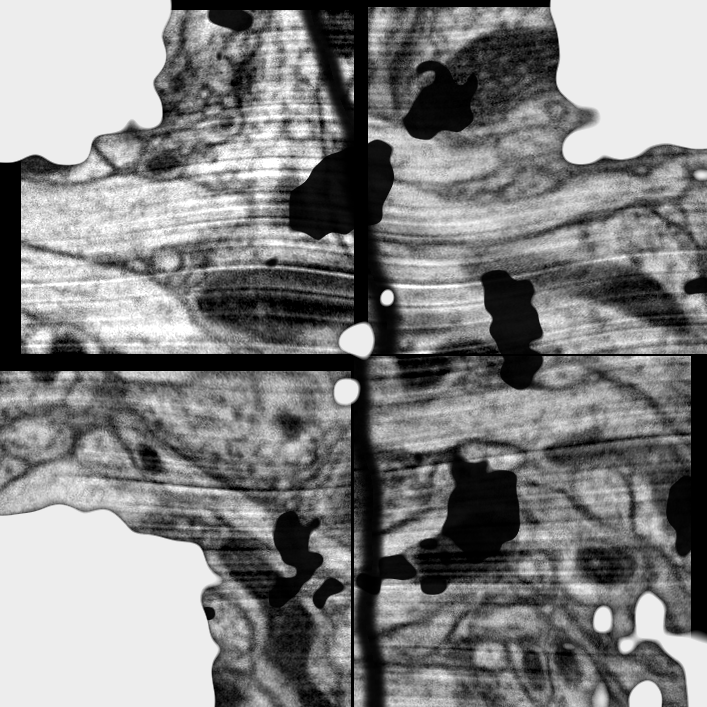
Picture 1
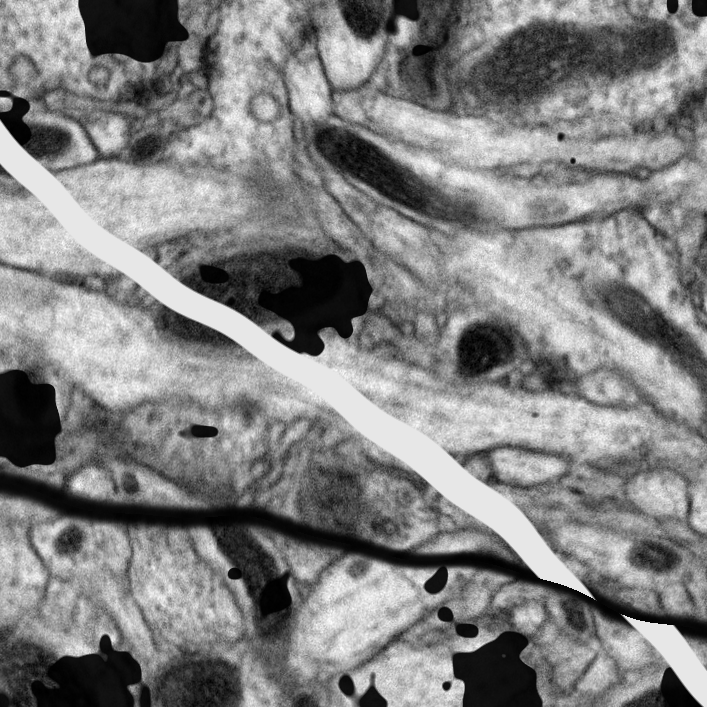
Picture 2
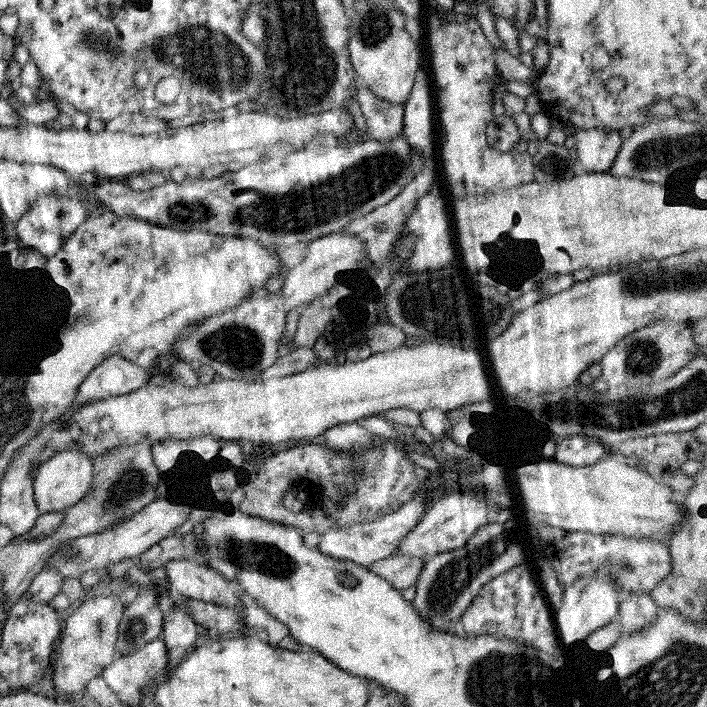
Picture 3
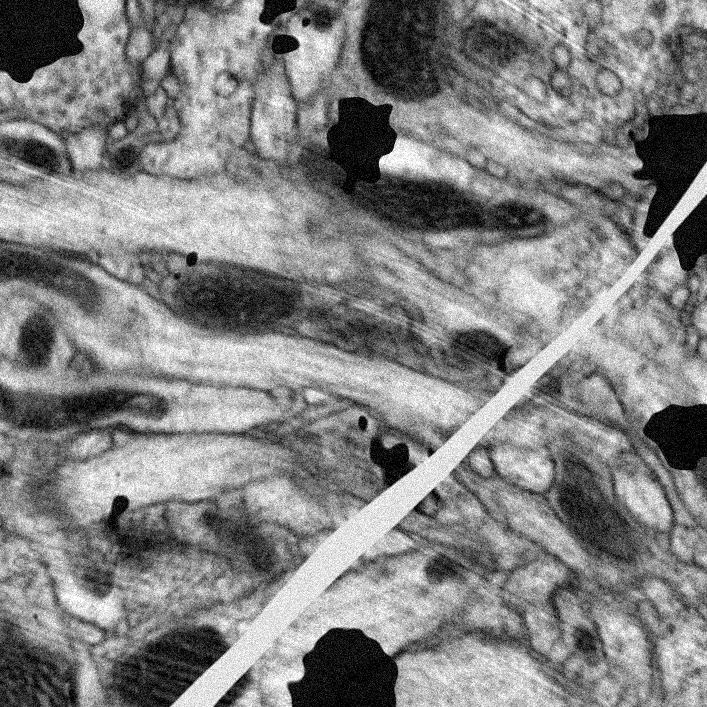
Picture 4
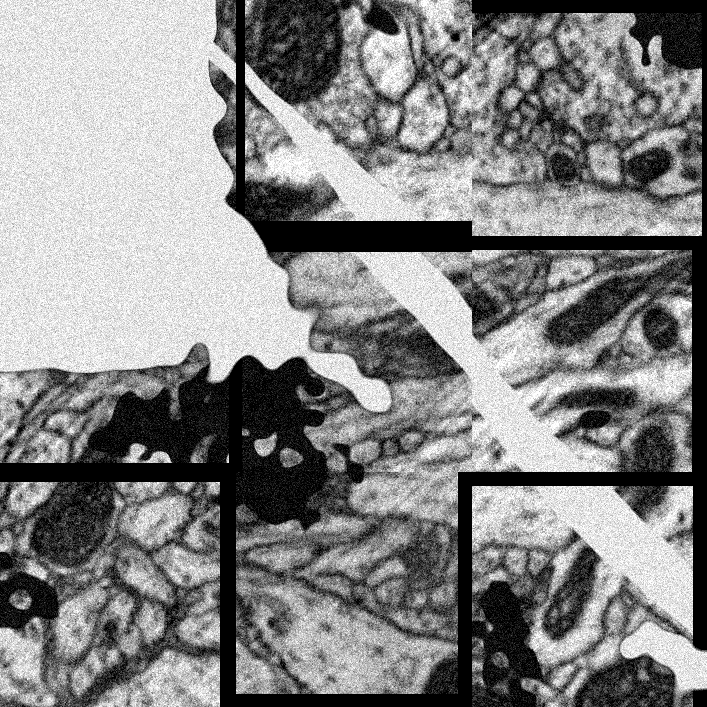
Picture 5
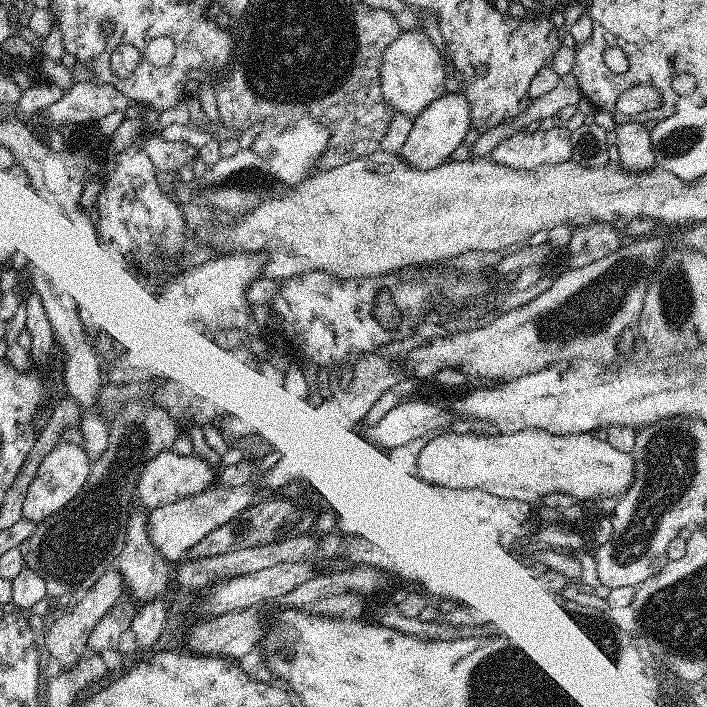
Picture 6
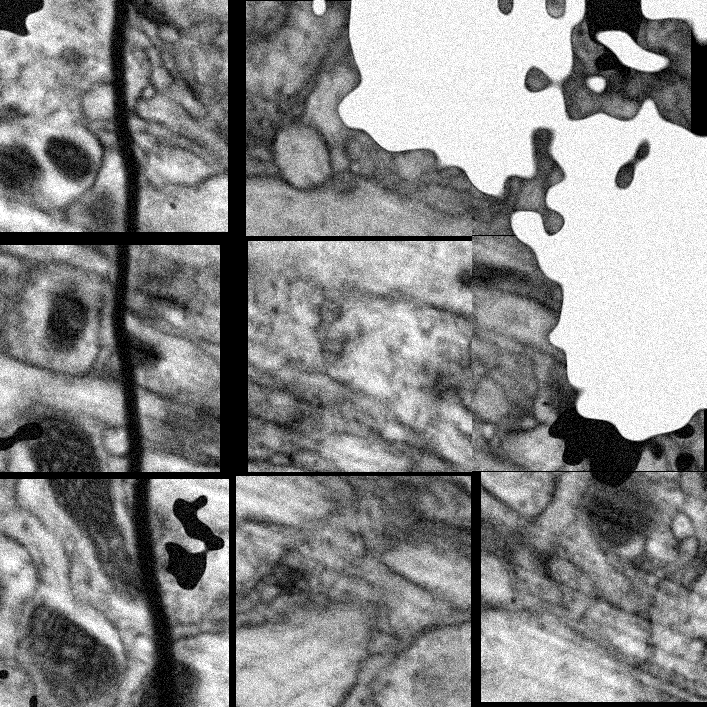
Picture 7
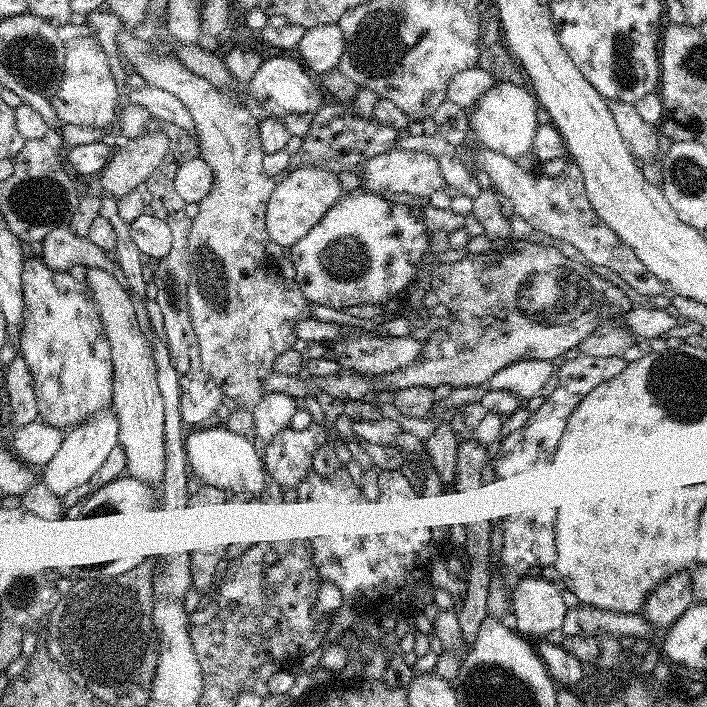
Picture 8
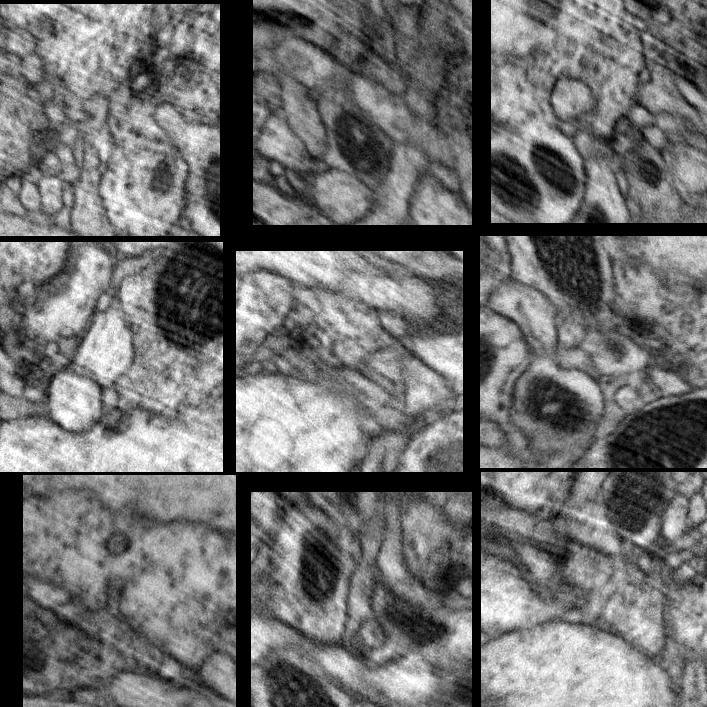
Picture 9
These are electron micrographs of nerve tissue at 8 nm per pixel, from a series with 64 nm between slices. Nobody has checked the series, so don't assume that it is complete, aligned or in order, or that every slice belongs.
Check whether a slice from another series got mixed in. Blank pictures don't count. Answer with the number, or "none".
8

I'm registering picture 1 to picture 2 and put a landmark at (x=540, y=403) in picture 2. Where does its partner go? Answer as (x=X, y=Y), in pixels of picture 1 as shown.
(x=500, y=396)

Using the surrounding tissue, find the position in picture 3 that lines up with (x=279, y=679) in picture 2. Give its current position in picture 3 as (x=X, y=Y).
(x=427, y=674)

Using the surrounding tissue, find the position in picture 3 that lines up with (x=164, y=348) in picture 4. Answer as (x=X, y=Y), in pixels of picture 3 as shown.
(x=503, y=366)

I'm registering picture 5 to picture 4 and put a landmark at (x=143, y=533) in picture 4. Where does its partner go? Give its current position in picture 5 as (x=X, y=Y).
(x=515, y=577)

